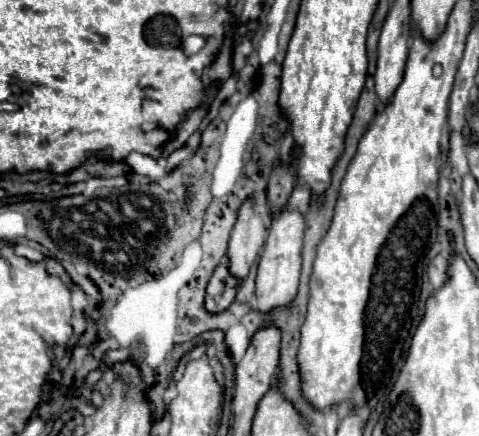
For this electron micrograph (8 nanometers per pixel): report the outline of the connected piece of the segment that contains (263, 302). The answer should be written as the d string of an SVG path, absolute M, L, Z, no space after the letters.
M283 210L281 216L275 216L269 228L269 238L265 252L259 260L259 270L257 270L257 304L255 310L267 314L277 308L289 306L295 296L297 296L297 286L299 286L299 272L301 272L301 246L303 246L303 232L305 232L305 220L299 212L289 212Z

